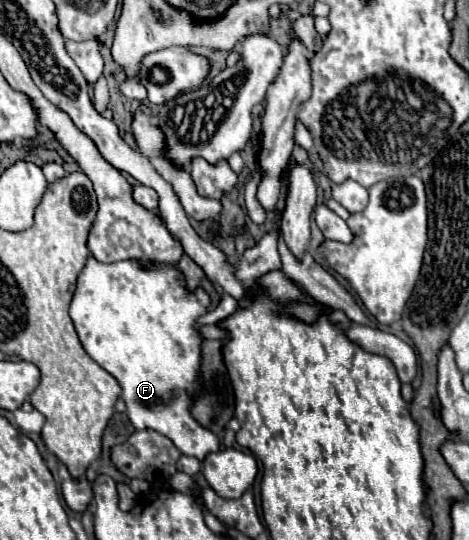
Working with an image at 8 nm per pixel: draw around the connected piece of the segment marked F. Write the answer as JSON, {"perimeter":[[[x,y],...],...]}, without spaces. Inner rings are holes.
{"perimeter":[[[89,257],[85,269],[77,279],[77,289],[69,311],[83,349],[121,385],[121,399],[127,405],[127,415],[133,427],[147,427],[159,431],[161,435],[167,435],[183,455],[195,457],[199,461],[203,461],[209,453],[219,451],[219,439],[211,431],[195,423],[189,413],[191,399],[199,389],[197,375],[201,337],[193,323],[207,311],[207,305],[209,295],[201,287],[189,293],[177,267],[145,269],[141,263],[135,261],[117,261],[107,265]]]}

